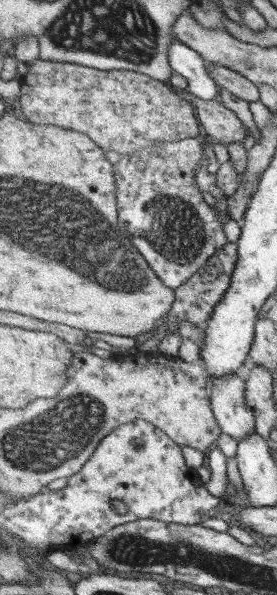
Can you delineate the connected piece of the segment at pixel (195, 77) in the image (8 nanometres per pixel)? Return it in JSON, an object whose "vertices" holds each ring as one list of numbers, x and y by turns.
{"vertices":[[173,34,169,55,170,65,174,67,175,72,187,80,189,92,206,101,218,98,221,89,209,75,207,62,202,54]]}

